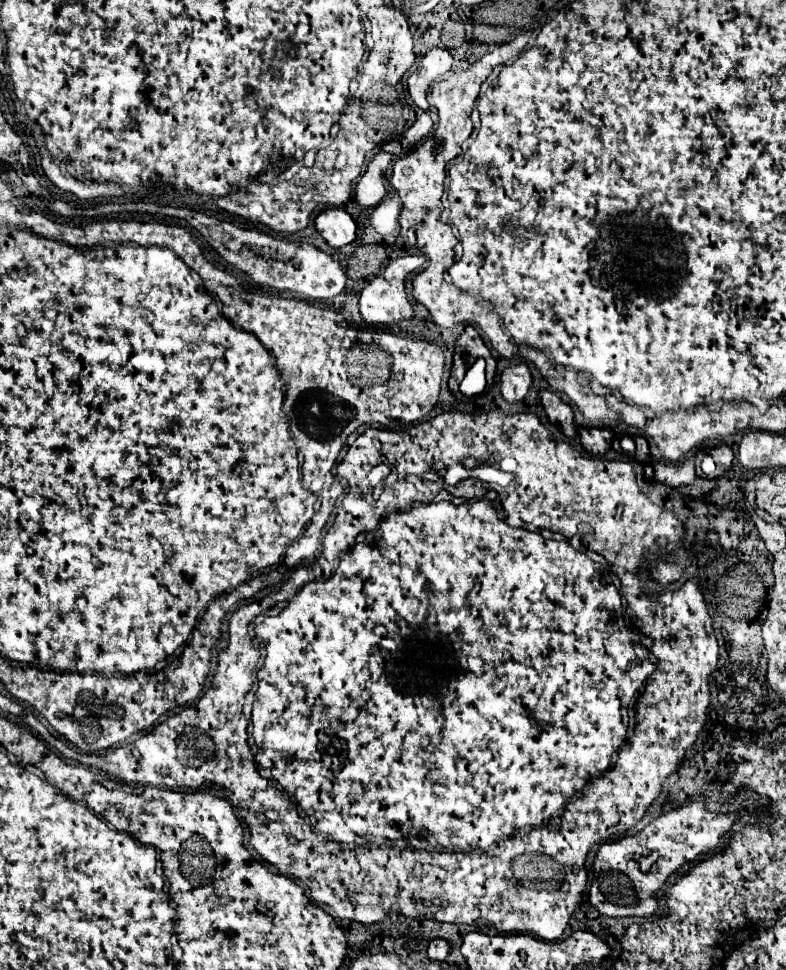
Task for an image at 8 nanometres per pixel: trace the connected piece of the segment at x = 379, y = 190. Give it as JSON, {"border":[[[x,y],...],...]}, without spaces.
{"border":[[[378,152],[374,156],[374,160],[368,164],[366,174],[358,180],[358,186],[356,186],[356,202],[362,208],[372,208],[372,206],[380,204],[380,200],[384,198],[384,194],[386,194],[386,188],[384,188],[384,172],[386,172],[390,160],[392,160],[392,154]]]}

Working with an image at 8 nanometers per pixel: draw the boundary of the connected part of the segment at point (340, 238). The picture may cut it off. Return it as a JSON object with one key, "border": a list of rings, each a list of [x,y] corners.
{"border":[[[326,208],[316,218],[316,230],[334,248],[342,248],[356,238],[356,222],[344,208]]]}

